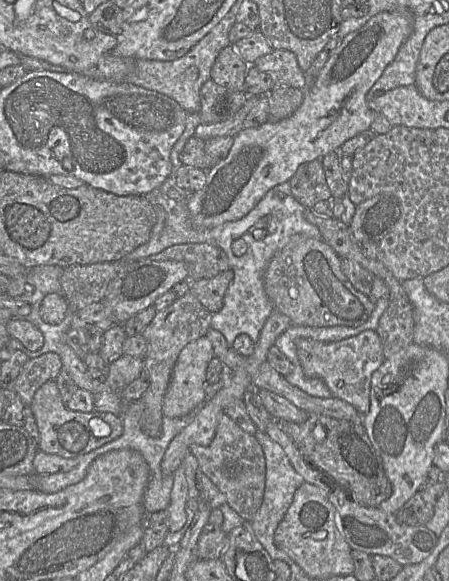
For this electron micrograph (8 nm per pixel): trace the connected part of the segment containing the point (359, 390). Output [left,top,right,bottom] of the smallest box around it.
[295,329,385,414]

